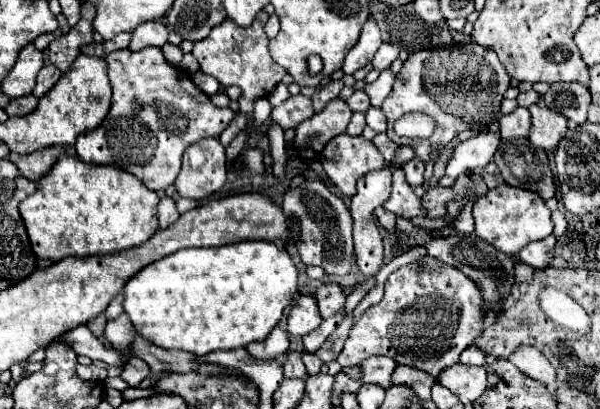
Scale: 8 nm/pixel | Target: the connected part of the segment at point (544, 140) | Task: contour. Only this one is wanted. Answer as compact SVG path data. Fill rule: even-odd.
M531 105L531 131L529 141L545 151L553 151L567 133L567 119L547 107Z

